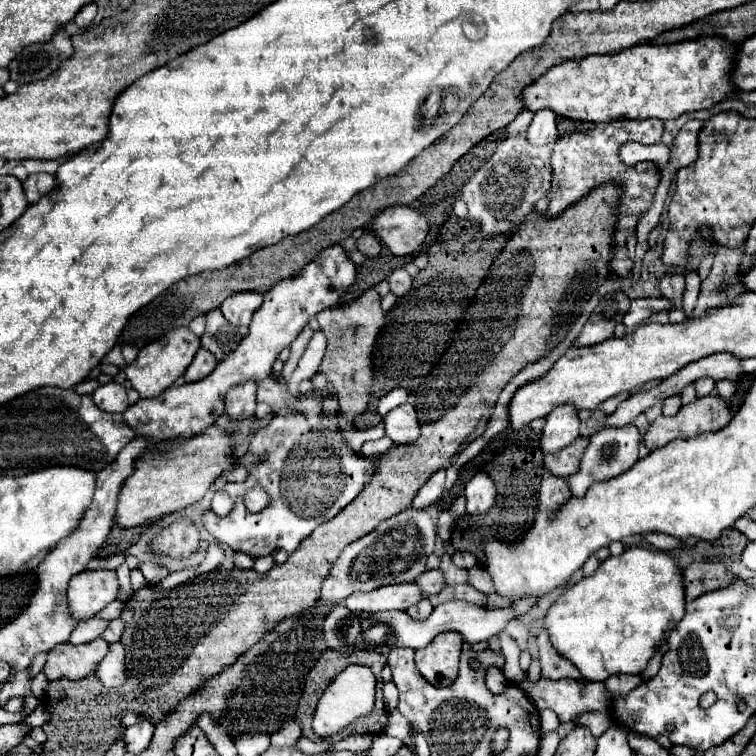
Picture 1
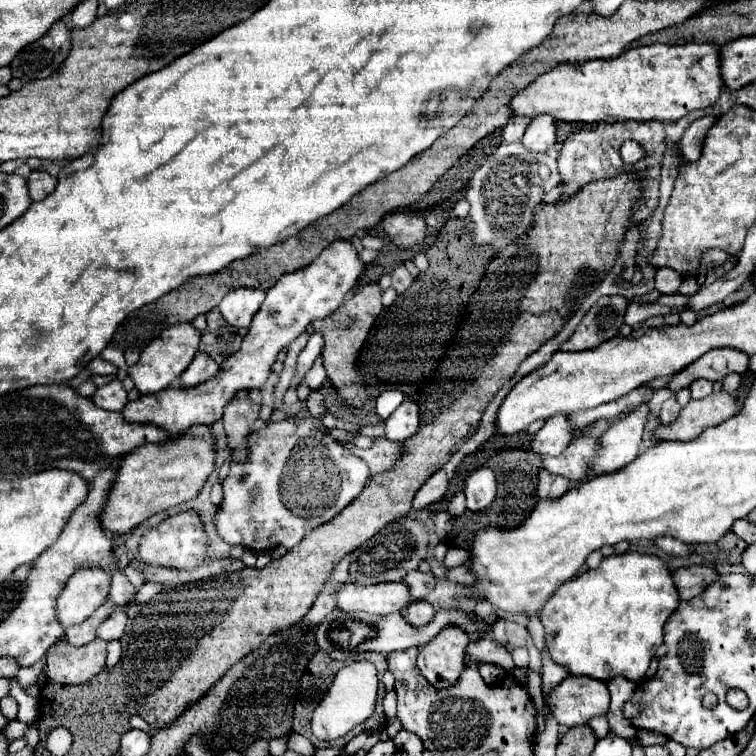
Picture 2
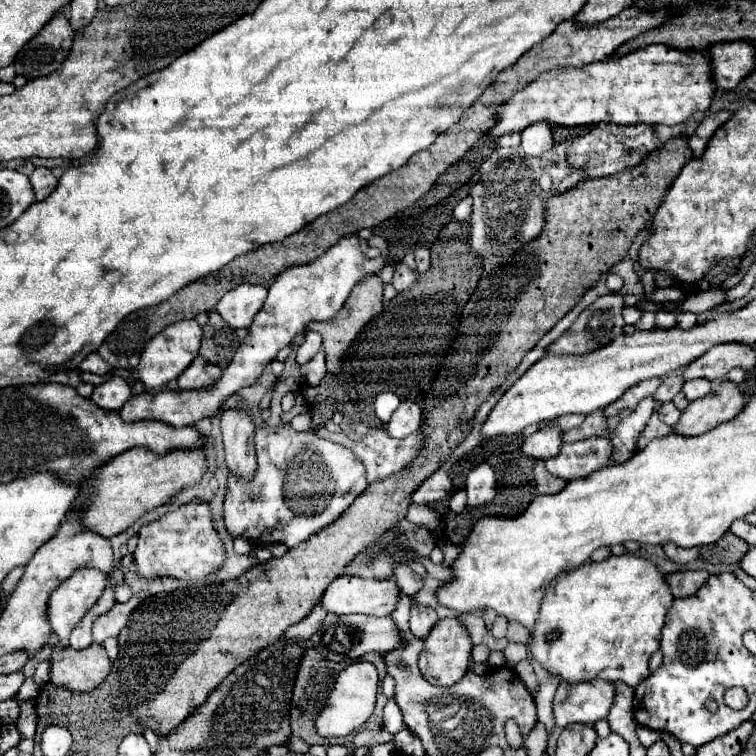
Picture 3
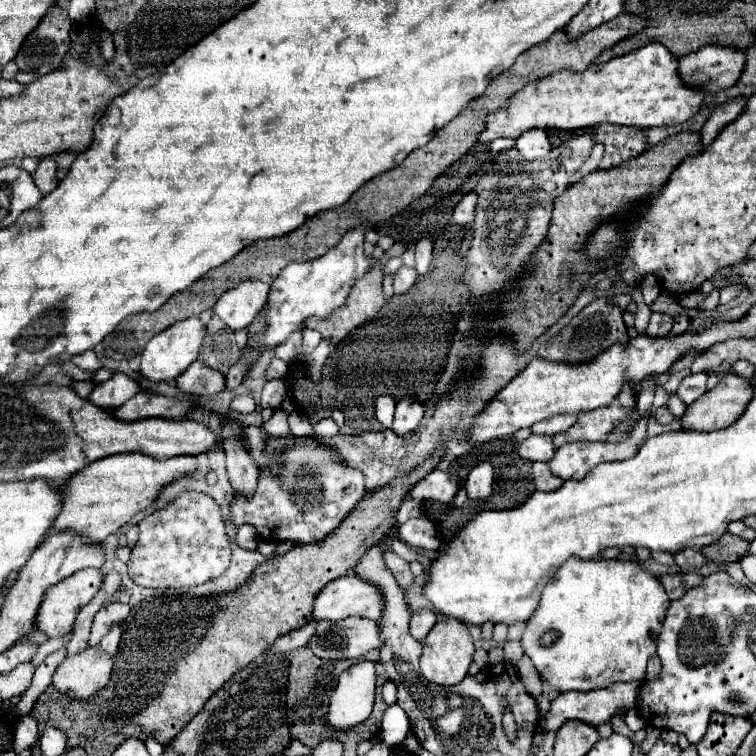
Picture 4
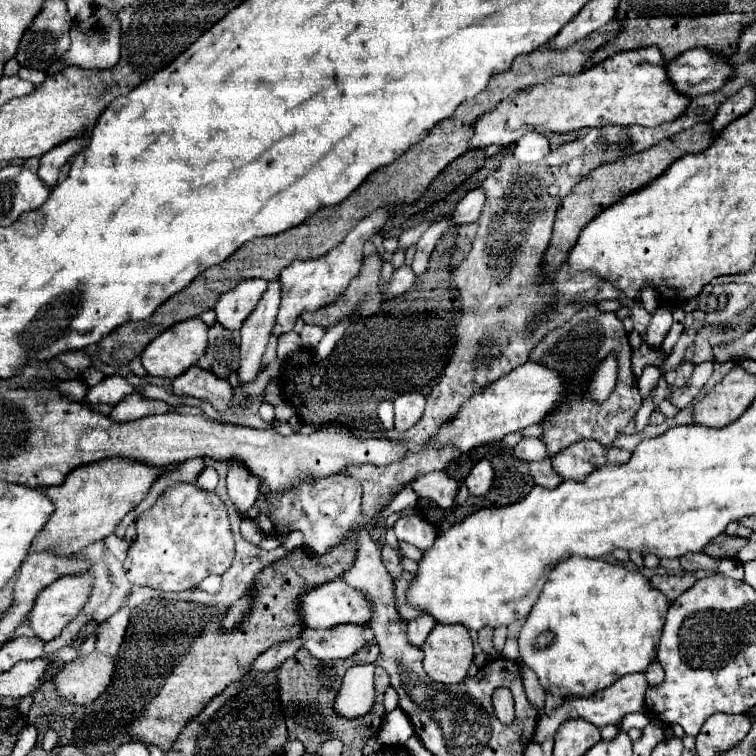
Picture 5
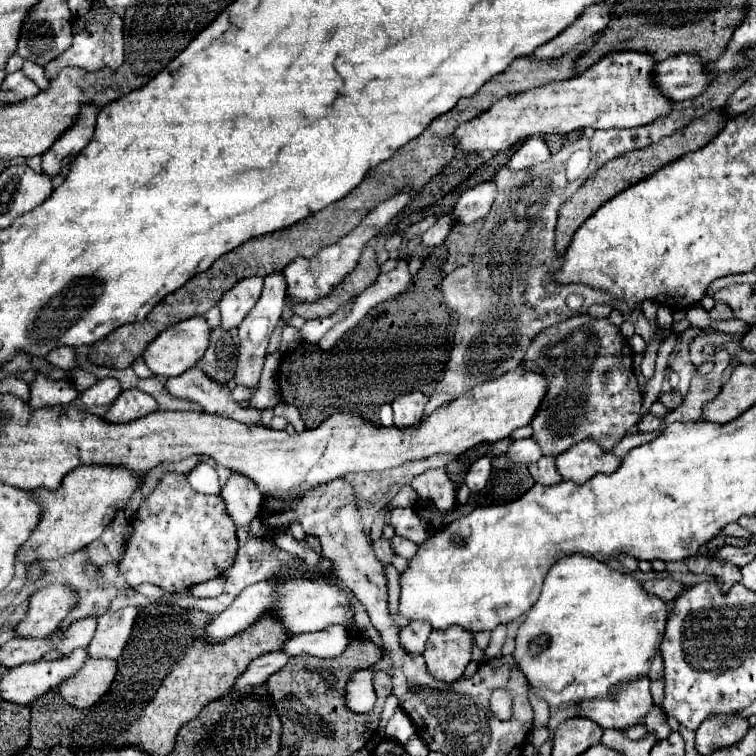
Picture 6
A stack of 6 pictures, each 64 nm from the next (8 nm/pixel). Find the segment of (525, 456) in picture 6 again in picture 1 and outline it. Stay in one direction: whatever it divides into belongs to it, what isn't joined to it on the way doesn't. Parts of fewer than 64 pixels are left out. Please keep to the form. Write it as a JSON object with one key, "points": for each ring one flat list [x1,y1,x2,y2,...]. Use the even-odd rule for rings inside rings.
{"points":[[560,406,560,410,552,410,546,418,546,426,540,438,540,450,544,454,556,454,568,444,572,444,580,436,580,420,576,410,568,410,568,406]]}

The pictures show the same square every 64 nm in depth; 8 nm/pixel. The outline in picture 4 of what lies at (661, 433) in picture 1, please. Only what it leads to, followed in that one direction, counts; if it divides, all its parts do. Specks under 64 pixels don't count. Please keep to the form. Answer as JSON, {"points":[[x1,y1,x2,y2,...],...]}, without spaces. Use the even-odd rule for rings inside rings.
{"points":[[728,372,712,390,700,396,682,416,682,428,720,430,740,418,754,396,748,378]]}

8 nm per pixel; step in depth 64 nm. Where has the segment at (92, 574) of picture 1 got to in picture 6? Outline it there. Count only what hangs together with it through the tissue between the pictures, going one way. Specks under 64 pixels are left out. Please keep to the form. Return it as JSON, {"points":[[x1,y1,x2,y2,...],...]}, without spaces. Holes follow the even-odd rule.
{"points":[[52,584,32,594,24,620,14,628,14,638,46,638,60,626,66,612,76,602,76,594,60,584]]}

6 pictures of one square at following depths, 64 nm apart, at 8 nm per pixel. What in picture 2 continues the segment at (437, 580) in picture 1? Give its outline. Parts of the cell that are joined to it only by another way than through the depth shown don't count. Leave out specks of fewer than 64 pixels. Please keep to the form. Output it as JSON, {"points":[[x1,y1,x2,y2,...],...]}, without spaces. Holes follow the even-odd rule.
{"points":[[412,570,404,576,404,584,408,586,410,596,414,596,414,600,424,600,424,596,432,590,434,586,434,574,422,574,418,570]]}

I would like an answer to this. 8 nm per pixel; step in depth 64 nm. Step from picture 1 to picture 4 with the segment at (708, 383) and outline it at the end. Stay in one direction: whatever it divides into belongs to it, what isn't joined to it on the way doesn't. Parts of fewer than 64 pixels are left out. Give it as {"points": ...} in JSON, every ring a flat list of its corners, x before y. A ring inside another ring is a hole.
{"points":[[696,372,696,374,686,376,680,382,680,388,676,390,676,396,686,406,690,406,694,400,698,400,706,392,706,380,708,380,708,372]]}

